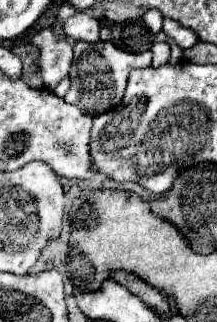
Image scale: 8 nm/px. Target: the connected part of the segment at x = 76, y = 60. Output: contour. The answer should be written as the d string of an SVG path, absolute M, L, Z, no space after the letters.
M73 41L73 63L69 71L71 87L67 95L63 97L67 103L77 105L83 109L83 113L95 117L95 109L99 101L111 99L111 101L121 101L125 87L127 87L127 77L133 69L139 67L149 67L151 65L151 51L145 53L127 53L117 49L113 43L87 43L87 41Z

